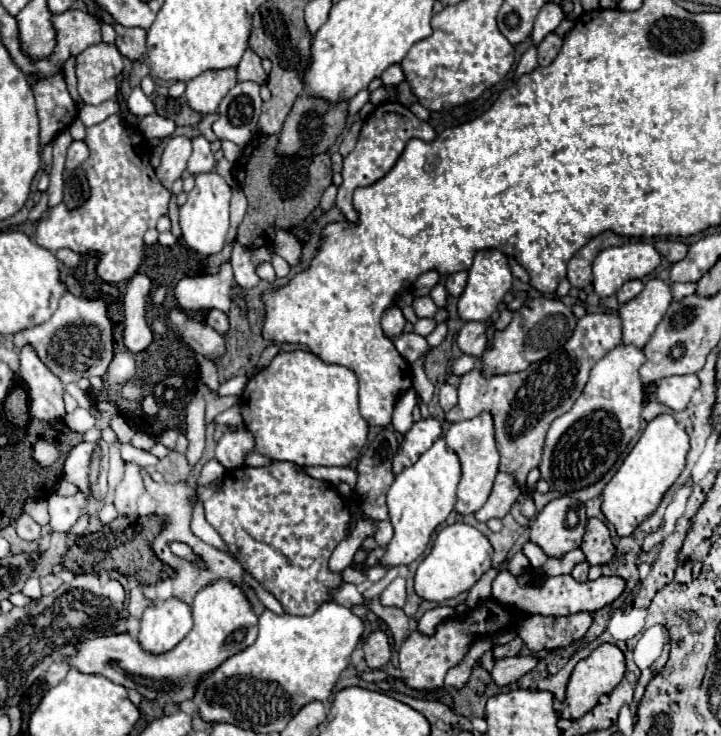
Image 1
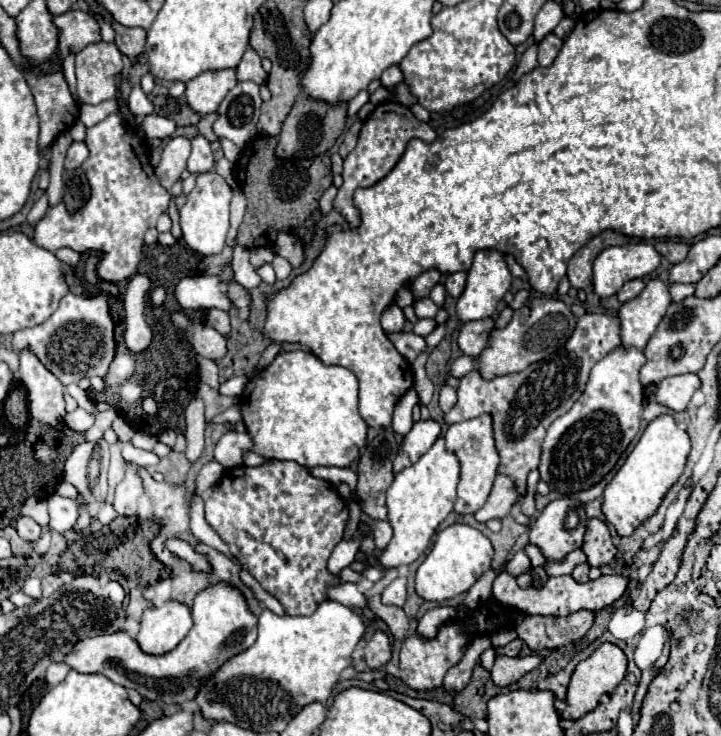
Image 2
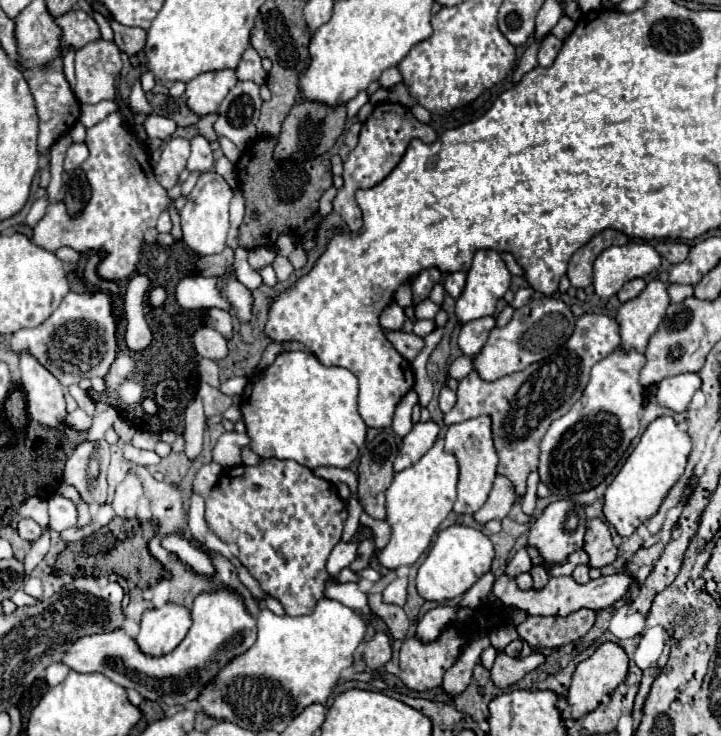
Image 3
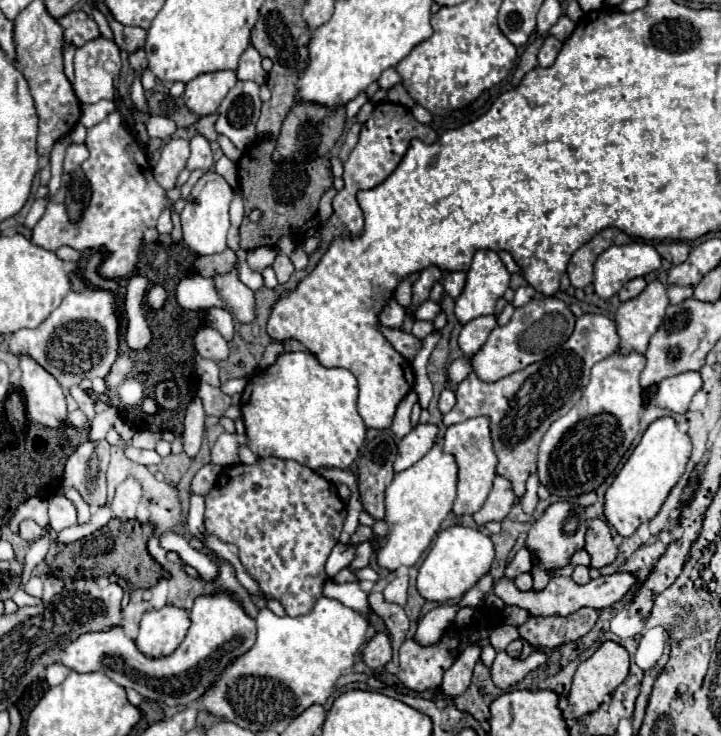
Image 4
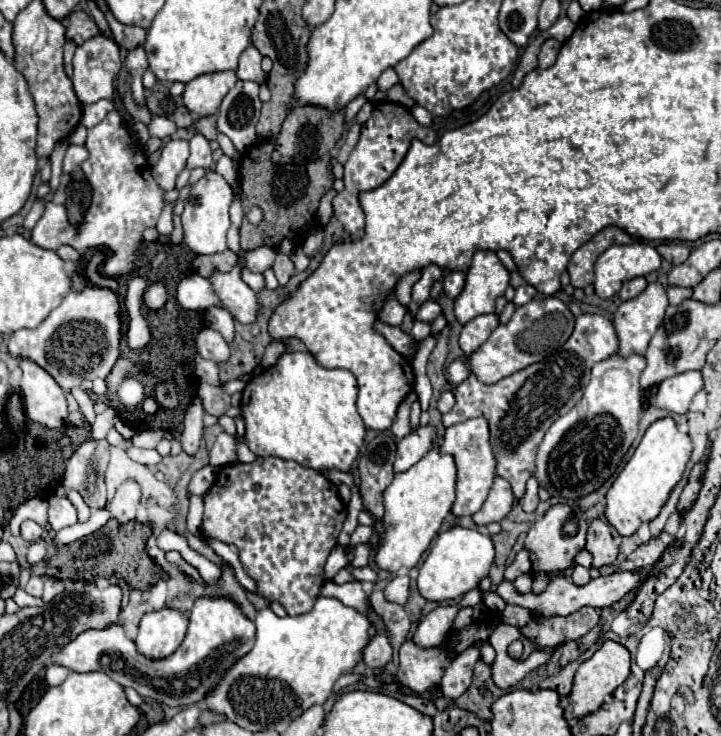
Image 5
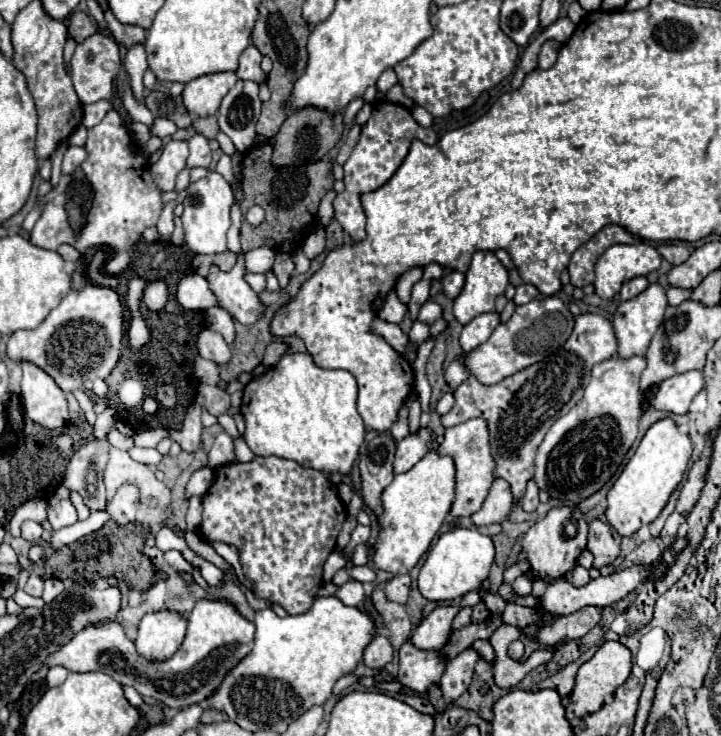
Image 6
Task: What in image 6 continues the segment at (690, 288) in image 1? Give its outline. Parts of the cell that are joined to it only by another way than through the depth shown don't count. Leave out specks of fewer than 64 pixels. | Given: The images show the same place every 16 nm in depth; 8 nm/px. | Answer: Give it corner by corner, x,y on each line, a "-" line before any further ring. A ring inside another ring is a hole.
668,288
668,292
666,292
666,298
668,298
668,304
670,306
678,306
678,304
682,304
684,300
688,300
690,298
690,290
684,290
684,288

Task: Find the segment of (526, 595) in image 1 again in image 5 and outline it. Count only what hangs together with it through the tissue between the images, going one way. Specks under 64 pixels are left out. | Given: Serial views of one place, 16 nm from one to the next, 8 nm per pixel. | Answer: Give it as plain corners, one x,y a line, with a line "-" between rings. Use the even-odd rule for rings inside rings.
636,568
636,570
622,570
622,572
614,572
610,576
600,576
596,580
590,580
586,586
576,586
572,584
570,578
566,576
558,576
558,578
552,578
546,592
544,594
518,594
514,590
514,586
506,580
502,580
502,584
498,586
498,596
504,598
504,602
508,604
518,604
518,606
524,606
536,614
542,614
542,616
568,616
584,606
594,606
594,608
606,608
618,600
622,600
630,590
638,588
650,574
654,574
654,570
650,570
648,574
642,572
642,568

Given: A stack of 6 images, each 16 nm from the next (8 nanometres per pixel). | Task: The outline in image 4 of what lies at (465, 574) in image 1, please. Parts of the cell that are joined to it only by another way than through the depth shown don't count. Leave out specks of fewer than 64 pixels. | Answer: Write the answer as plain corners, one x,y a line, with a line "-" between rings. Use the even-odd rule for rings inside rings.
456,524
438,534
430,554
426,556
424,564
420,566
418,592
426,600
434,600
434,602
454,600
454,598
466,594
470,588
474,588
476,582
488,574
492,560
494,560
494,546
492,546
490,536
480,530
464,528
464,526

